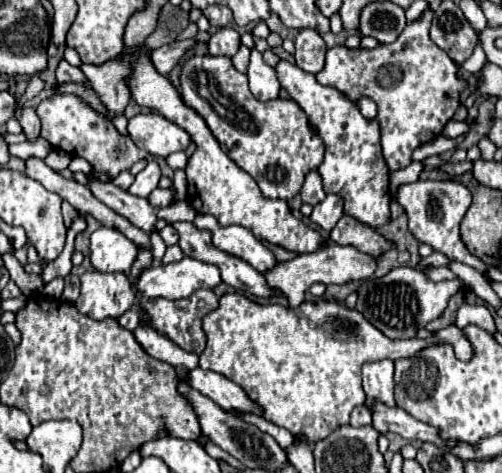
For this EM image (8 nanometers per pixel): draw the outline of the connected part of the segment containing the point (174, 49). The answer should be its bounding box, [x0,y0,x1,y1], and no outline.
[151,39,195,75]

